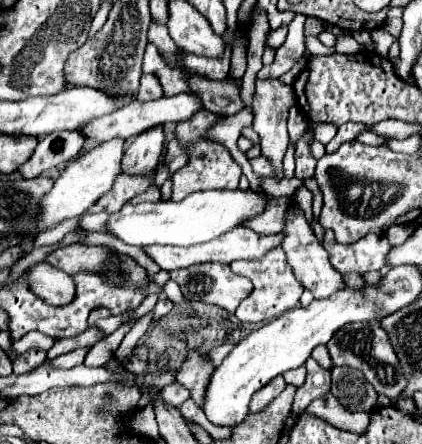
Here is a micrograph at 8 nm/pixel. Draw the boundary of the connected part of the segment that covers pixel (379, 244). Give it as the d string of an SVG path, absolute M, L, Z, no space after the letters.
M324 231L324 249L330 255L330 263L342 275L356 273L364 275L368 271L378 271L386 263L386 255L392 249L384 235L366 235L354 245L336 243L332 231Z

